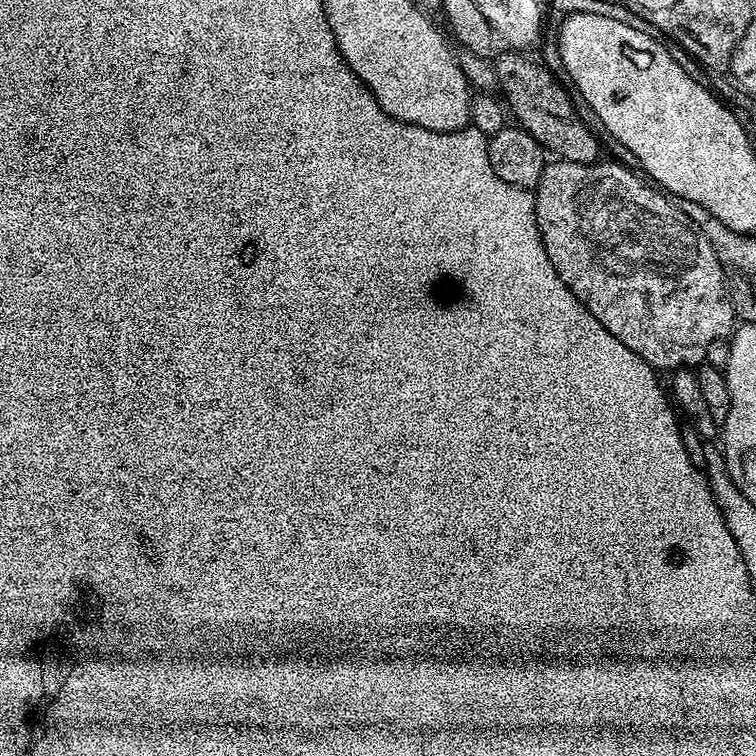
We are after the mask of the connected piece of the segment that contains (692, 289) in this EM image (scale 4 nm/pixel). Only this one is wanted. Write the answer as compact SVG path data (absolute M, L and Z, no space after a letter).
M559 158L545 163L542 178L534 189L536 217L538 218L538 230L542 234L542 246L546 246L546 254L550 258L554 270L562 278L562 282L566 282L566 286L576 295L578 302L582 302L582 306L586 306L586 310L590 310L590 314L594 314L594 318L598 318L598 322L602 322L602 326L606 326L606 330L610 330L610 334L614 334L614 338L618 338L618 342L622 342L622 346L634 350L634 354L638 354L638 358L642 358L649 366L657 370L699 366L705 363L710 342L731 337L738 324L738 317L732 305L732 294L728 291L728 280L724 276L722 266L718 262L710 242L700 233L700 225L694 223L686 214L682 214L680 207L673 203L663 191L657 190L651 183L645 182L633 169L626 168L617 162L609 163L583 164Z

